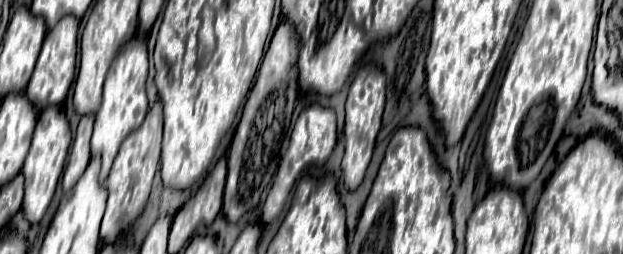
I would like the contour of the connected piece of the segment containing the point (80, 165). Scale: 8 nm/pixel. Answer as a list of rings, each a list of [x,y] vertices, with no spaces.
[[[82,115],[80,123],[78,123],[76,139],[72,143],[70,159],[68,159],[68,165],[64,169],[64,177],[62,177],[62,189],[64,189],[64,193],[74,187],[74,183],[80,179],[80,175],[84,173],[84,169],[86,169],[86,165],[90,161],[92,123],[94,123],[94,117],[92,115]]]

